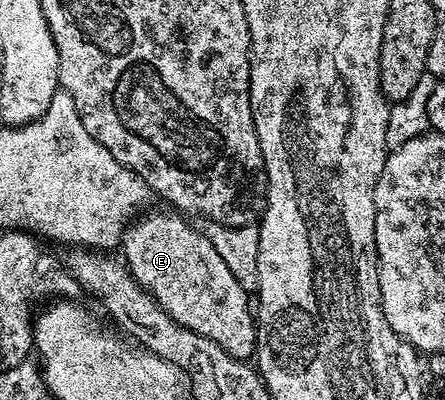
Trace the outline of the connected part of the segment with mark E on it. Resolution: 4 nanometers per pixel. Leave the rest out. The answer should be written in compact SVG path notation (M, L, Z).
M169 212L142 215L125 229L119 248L125 251L123 259L129 267L129 273L153 295L163 311L179 322L179 326L195 334L203 334L203 338L211 338L211 342L215 342L227 355L242 362L248 361L257 351L257 325L250 293L245 292L243 286L239 286L235 274L227 270L227 262L219 258L219 250L215 250L208 235L204 231L196 232L184 215Z

